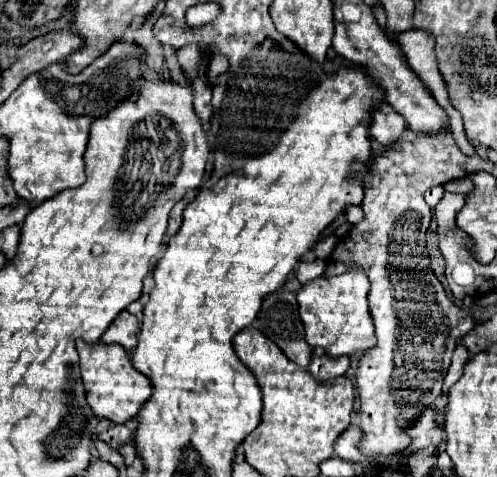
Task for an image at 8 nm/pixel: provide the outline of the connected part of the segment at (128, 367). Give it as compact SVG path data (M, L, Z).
M82 339L76 341L76 349L80 355L80 373L86 391L86 401L98 419L108 419L112 423L126 423L134 419L140 407L150 399L152 385L146 375L132 367L130 355L116 345L106 345L102 341L90 345Z

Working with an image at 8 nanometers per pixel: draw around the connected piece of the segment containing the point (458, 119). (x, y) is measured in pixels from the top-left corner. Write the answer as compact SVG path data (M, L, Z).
M446 105L444 109L449 116L450 129L454 140L460 147L461 151L467 155L475 154L474 147L469 143L464 131L463 121L460 113L452 106Z

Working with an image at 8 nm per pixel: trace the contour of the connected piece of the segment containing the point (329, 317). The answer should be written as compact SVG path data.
M348 271L338 277L316 277L314 281L306 283L296 293L296 299L298 299L298 313L304 323L308 345L322 347L332 357L354 355L354 353L360 355L362 351L368 351L368 347L374 347L376 337L374 337L374 323L372 323L372 315L370 315L368 299L366 299L368 291L370 291L370 279L368 275L364 275L364 271Z

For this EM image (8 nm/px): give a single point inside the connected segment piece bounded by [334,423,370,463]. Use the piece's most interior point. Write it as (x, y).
(347, 445)

